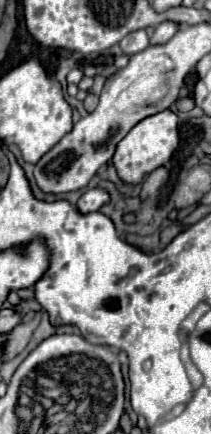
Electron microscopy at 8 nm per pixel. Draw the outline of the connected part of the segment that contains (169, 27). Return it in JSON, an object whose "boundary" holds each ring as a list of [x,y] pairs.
{"boundary":[[[172,21],[160,23],[160,25],[154,29],[154,35],[150,37],[150,45],[162,45],[162,43],[166,43],[176,31],[178,31],[178,23],[172,23]]]}

